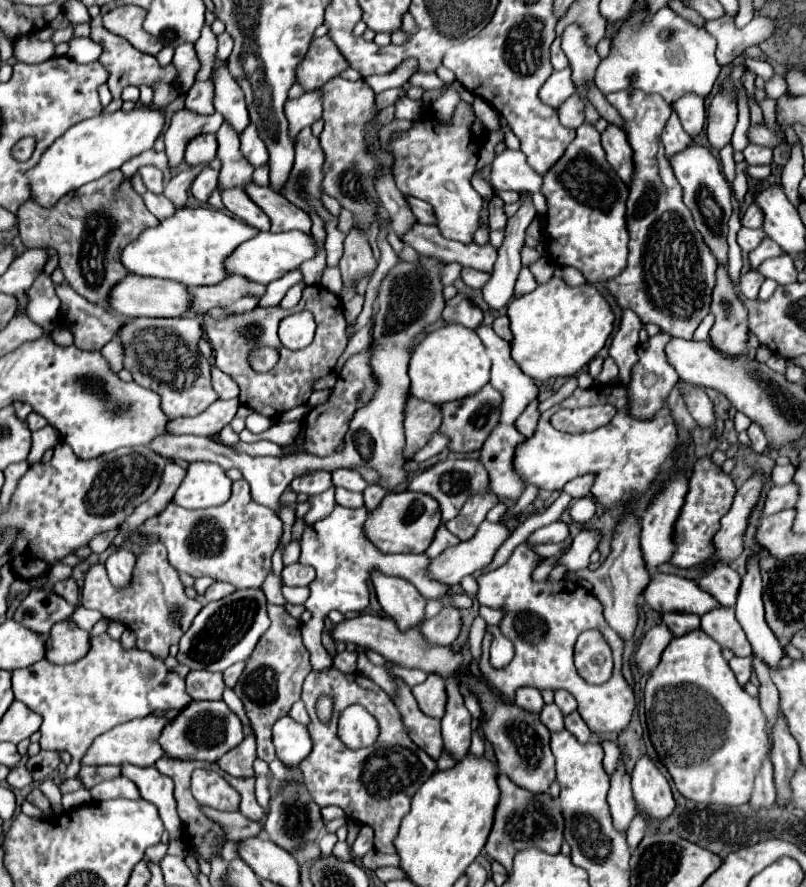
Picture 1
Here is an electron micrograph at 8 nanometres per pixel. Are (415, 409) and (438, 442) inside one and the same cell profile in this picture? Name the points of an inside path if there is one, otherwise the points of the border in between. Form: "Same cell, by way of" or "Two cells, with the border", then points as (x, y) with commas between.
Two cells, with the border (413, 458), (423, 447), (426, 447), (426, 444), (430, 441), (432, 434), (434, 432), (439, 431)

